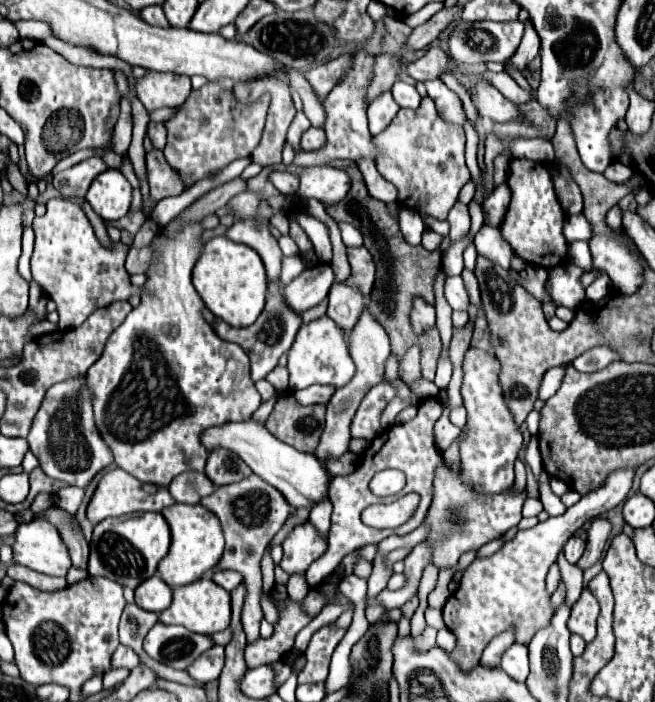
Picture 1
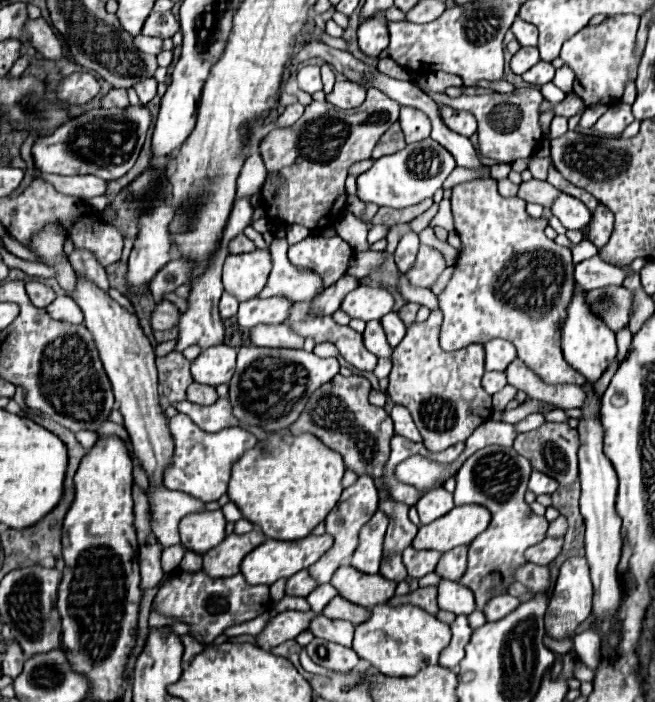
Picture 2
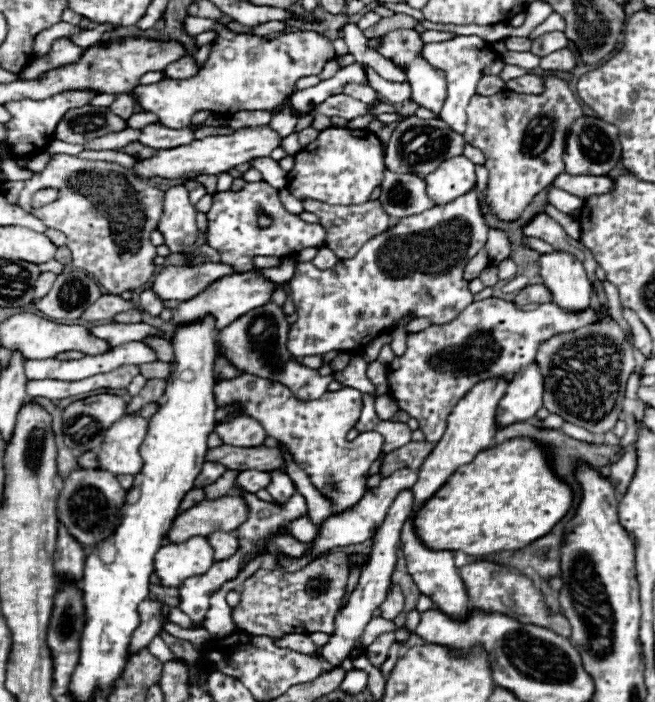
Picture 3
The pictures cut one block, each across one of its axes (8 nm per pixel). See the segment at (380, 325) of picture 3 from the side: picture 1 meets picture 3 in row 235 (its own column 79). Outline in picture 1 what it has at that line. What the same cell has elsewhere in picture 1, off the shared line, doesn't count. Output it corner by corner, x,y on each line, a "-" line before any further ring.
86,378
62,382
48,390
26,440
46,476
78,488
84,488
102,468
112,464
112,454
104,446
94,424

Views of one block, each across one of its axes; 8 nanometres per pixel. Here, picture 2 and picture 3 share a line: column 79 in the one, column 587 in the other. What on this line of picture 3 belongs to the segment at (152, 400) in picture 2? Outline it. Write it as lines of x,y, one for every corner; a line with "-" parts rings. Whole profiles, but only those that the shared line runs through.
554,250
540,254
544,286
552,292
554,304
566,310
582,310
590,304
590,282
580,260
572,254

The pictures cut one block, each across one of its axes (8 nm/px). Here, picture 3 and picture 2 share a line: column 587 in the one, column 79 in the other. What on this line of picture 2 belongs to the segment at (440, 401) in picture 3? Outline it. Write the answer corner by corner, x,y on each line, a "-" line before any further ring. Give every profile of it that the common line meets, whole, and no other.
58,296
46,310
54,320
76,324
76,326
82,324
82,312
80,312
78,304
70,296

